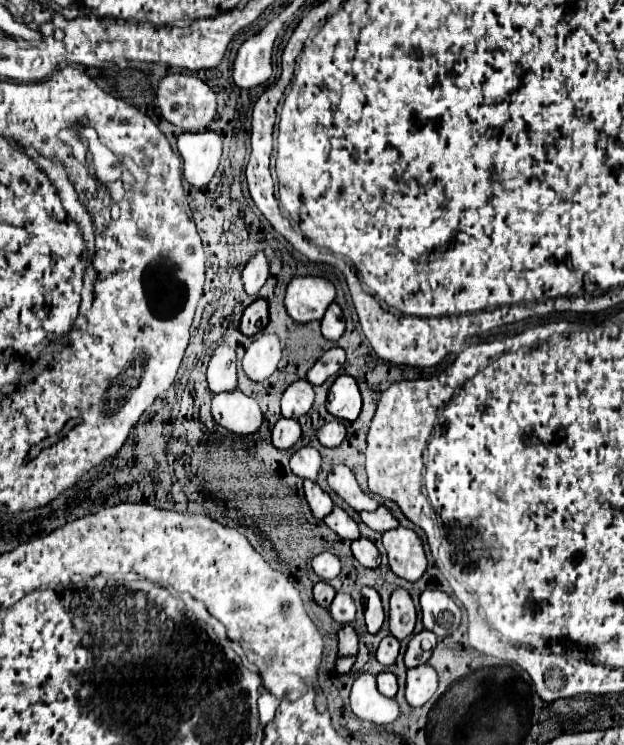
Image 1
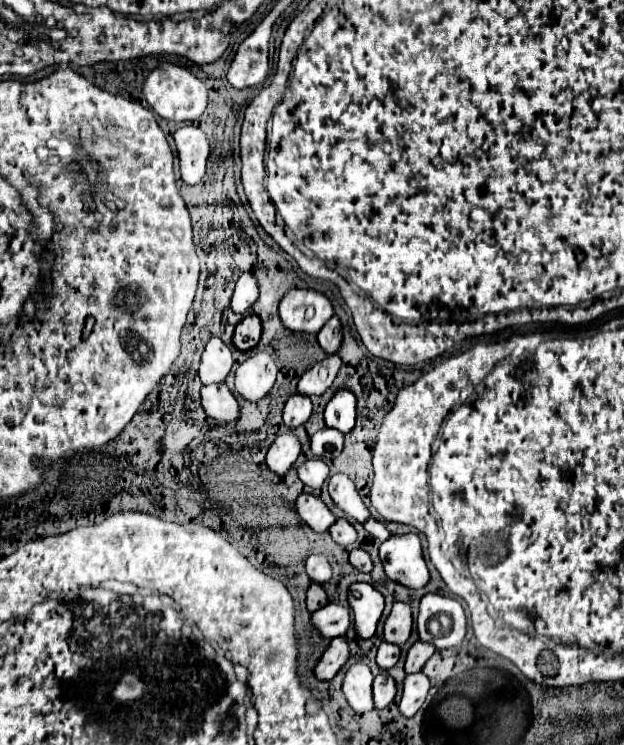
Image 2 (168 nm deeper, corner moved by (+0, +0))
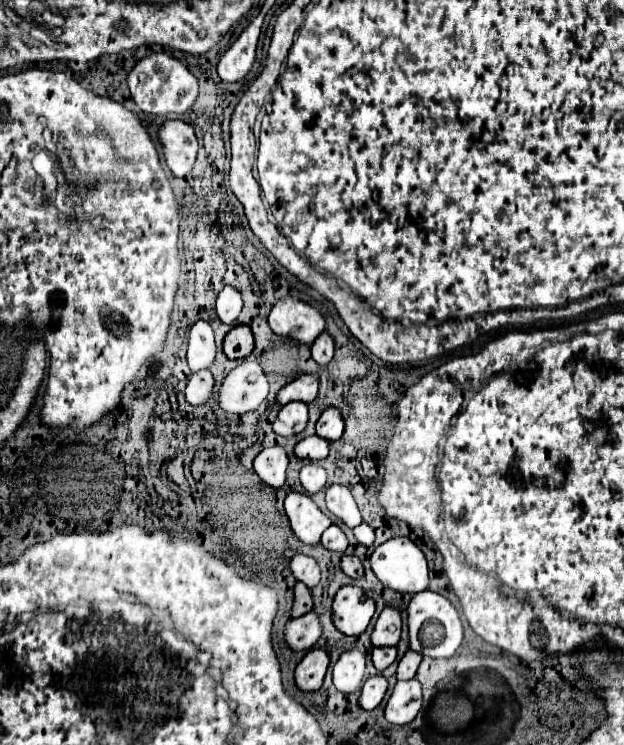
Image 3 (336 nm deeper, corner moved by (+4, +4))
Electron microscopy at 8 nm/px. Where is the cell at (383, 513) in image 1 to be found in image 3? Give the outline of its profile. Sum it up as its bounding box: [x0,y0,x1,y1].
[354,523,374,547]

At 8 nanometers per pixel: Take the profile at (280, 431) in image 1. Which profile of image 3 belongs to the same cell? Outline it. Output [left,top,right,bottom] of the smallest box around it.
[254,445,288,489]

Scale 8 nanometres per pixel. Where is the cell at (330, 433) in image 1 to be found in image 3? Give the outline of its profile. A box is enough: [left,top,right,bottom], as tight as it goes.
[294,437,330,461]

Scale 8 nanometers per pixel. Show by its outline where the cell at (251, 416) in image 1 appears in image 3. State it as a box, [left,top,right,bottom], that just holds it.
[186,371,214,405]

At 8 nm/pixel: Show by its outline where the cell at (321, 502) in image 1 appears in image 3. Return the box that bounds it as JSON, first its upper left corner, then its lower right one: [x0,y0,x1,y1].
[284,493,332,545]

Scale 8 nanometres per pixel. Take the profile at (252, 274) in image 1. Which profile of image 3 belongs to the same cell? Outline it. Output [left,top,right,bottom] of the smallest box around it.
[216,285,242,325]

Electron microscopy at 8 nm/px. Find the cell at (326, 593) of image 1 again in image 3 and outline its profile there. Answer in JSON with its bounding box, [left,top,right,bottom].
[292,583,312,619]

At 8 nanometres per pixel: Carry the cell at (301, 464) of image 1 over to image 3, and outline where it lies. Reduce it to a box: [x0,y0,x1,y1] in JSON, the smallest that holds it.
[300,463,326,493]

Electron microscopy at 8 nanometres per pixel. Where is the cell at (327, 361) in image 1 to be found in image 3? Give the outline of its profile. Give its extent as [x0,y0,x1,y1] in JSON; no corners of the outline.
[276,373,318,405]

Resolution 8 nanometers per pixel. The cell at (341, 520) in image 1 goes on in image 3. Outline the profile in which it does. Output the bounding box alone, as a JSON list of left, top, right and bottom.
[320,525,348,553]

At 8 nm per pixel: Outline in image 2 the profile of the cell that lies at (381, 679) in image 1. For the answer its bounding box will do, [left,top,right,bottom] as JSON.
[374,673,396,709]

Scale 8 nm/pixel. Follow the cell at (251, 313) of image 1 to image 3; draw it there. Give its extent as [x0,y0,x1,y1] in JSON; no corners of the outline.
[224,325,254,359]

